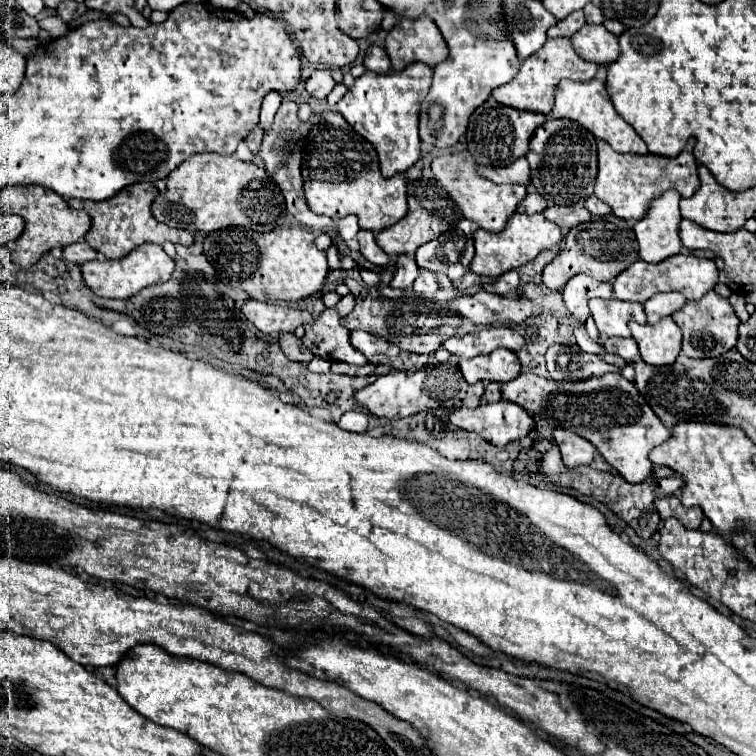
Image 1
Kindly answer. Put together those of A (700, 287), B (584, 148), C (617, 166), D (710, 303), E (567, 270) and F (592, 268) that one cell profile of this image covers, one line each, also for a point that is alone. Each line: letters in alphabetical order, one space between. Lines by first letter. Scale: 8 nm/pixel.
A
B
C
D
E F

